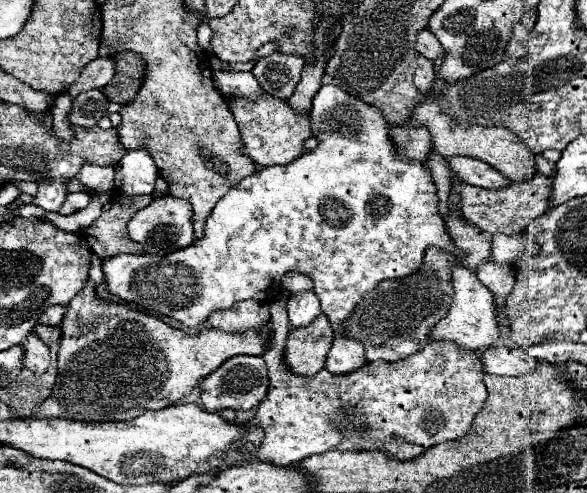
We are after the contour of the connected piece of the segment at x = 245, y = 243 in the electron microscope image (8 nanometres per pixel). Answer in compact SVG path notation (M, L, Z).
M322 86L314 98L314 110L310 114L310 122L312 122L312 130L314 130L314 136L320 140L320 146L316 150L310 150L306 154L302 154L298 160L292 160L290 164L286 166L268 166L268 168L262 168L260 172L244 178L242 182L236 184L234 190L228 192L228 196L224 196L216 208L212 210L212 214L208 216L206 220L206 228L204 228L204 238L202 240L194 240L194 244L190 244L188 248L183 248L166 254L166 256L156 256L153 254L118 254L114 260L104 260L102 262L102 272L104 272L104 282L106 282L106 290L116 296L118 300L122 300L124 304L132 306L134 310L138 312L144 312L144 314L154 314L154 316L168 316L168 318L174 318L178 322L182 322L186 328L192 328L192 330L198 330L202 324L206 324L208 316L216 310L228 310L232 308L232 304L240 302L240 300L260 300L262 304L268 304L272 302L280 292L282 292L282 278L288 274L288 272L300 272L300 274L306 274L310 276L312 282L318 284L318 300L322 304L322 312L328 316L328 322L334 330L334 342L332 342L332 348L328 352L328 358L326 358L326 368L332 372L332 374L348 374L352 370L358 370L360 366L366 364L366 356L364 356L364 344L360 344L360 340L356 338L350 338L346 334L346 320L352 316L356 304L368 294L372 292L372 288L376 288L376 284L380 284L382 280L388 280L388 278L406 278L410 276L410 272L416 272L420 270L420 264L424 260L424 254L430 246L436 246L444 252L452 252L456 256L456 270L452 272L454 276L454 302L446 314L446 318L442 318L428 334L428 342L440 342L440 340L448 340L452 344L456 344L456 348L460 350L480 350L480 348L488 348L492 346L498 338L500 338L500 326L498 326L498 320L496 320L496 296L494 292L484 286L478 276L476 276L476 270L470 270L466 266L462 266L464 258L466 258L466 252L462 252L460 248L454 246L452 238L446 234L446 224L442 220L442 216L438 214L438 196L436 196L436 186L432 182L432 176L430 176L430 170L426 168L426 164L422 162L404 162L400 158L396 158L394 154L394 146L390 142L390 136L388 136L388 124L386 120L382 118L382 112L374 106L368 106L364 104L362 100L346 94L342 88L336 88L336 86Z

